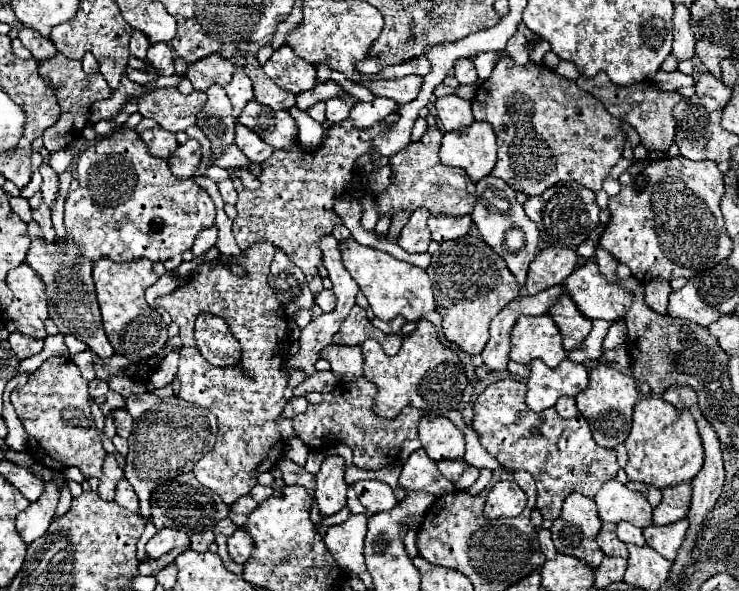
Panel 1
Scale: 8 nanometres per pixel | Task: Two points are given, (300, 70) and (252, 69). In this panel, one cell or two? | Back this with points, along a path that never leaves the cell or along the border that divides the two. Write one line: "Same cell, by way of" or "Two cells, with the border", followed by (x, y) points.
Two cells, with the border (262, 66), (263, 71), (277, 85), (279, 85), (279, 87), (282, 87), (283, 89), (286, 89), (287, 91), (294, 93), (296, 96)

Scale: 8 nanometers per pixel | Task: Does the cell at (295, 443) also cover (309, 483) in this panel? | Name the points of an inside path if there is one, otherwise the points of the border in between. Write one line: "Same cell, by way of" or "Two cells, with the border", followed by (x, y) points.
Two cells, with the border (285, 454), (287, 457), (289, 457), (289, 459), (292, 459), (297, 465), (304, 467)

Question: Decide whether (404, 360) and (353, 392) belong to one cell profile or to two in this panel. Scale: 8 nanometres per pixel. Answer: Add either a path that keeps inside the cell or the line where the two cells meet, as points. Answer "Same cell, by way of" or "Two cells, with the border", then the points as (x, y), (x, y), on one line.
Two cells, with the border (363, 376), (367, 381), (375, 384), (376, 397), (373, 401), (372, 410), (380, 418), (395, 420), (405, 407), (416, 407), (424, 411)

